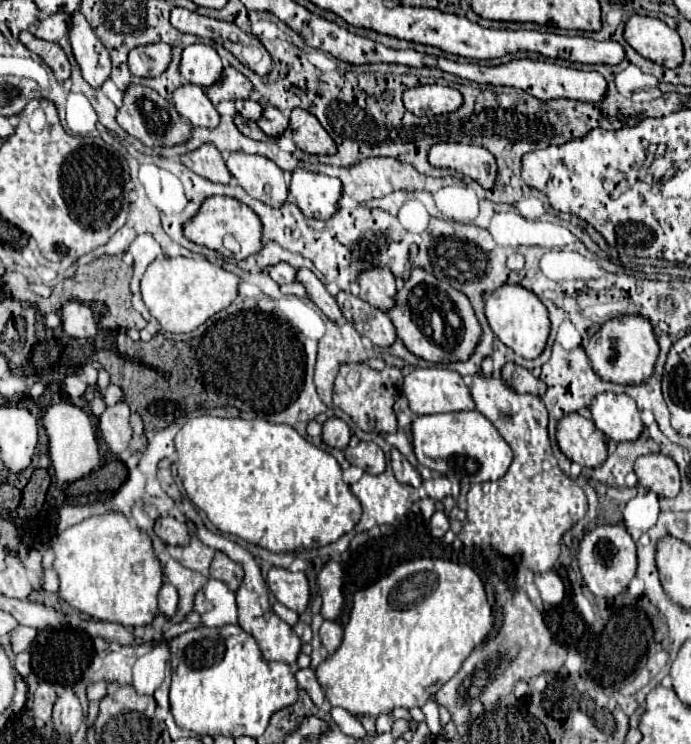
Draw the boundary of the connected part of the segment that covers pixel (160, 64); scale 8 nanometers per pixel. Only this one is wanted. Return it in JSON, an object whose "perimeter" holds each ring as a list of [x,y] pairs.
{"perimeter":[[[150,44],[146,48],[134,48],[128,56],[130,72],[138,78],[160,76],[172,60],[172,48],[168,44]]]}

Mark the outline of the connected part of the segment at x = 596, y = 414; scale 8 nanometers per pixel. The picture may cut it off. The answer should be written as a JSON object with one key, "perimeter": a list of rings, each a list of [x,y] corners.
{"perimeter":[[[606,392],[596,396],[590,412],[596,428],[614,442],[634,442],[644,430],[636,402],[626,394]]]}

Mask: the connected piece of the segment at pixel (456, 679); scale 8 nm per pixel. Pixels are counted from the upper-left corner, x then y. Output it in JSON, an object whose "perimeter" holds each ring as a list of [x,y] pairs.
{"perimeter":[[[516,592],[504,604],[504,622],[494,640],[474,648],[474,652],[464,660],[462,668],[436,692],[436,704],[444,706],[456,724],[464,724],[470,716],[470,704],[480,700],[484,704],[498,702],[506,698],[514,684],[520,680],[530,680],[542,672],[556,672],[566,660],[566,648],[552,640],[542,614],[532,606],[526,592]]]}

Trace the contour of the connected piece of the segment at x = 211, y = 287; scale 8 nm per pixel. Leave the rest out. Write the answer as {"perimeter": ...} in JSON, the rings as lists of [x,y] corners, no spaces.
{"perimeter":[[[160,256],[146,268],[140,280],[140,294],[144,306],[164,330],[182,334],[196,330],[210,316],[234,302],[238,296],[238,276],[210,264],[206,258]]]}

